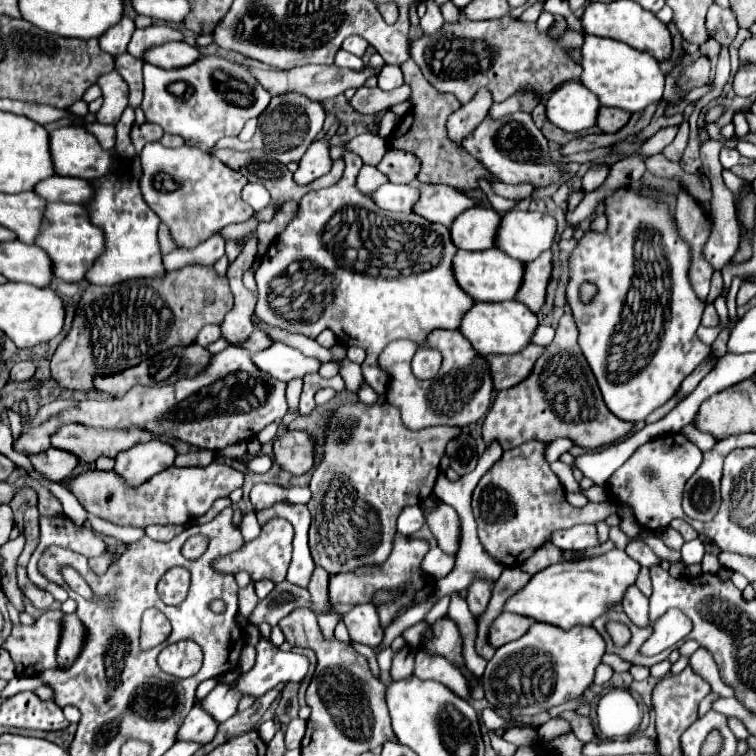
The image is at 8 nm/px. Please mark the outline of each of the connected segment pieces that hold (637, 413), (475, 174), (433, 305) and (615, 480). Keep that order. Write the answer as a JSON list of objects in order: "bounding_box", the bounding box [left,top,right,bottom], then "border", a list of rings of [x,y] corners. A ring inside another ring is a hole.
[{"bounding_box":[567,188,709,422],"border":[[[623,188],[609,196],[605,206],[609,220],[607,232],[585,234],[571,254],[567,300],[579,328],[579,346],[597,378],[607,408],[621,420],[641,422],[655,408],[663,406],[677,392],[683,378],[689,376],[707,358],[709,348],[701,344],[695,334],[707,302],[699,300],[699,296],[695,296],[691,290],[687,280],[689,248],[677,236],[677,226],[671,220],[669,208],[665,204],[657,204]],[[583,282],[597,286],[595,298],[589,302],[579,298],[579,288]]]},{"bounding_box":[389,60,495,192],"border":[[[407,60],[401,66],[401,70],[403,70],[403,76],[405,76],[405,82],[411,84],[411,104],[413,104],[413,108],[401,118],[395,132],[389,136],[389,146],[413,152],[417,158],[421,158],[423,166],[421,166],[421,172],[419,172],[417,180],[423,182],[423,184],[447,184],[447,186],[453,186],[461,192],[477,188],[479,178],[495,180],[493,176],[489,176],[485,172],[485,168],[471,154],[467,154],[465,150],[459,150],[447,138],[445,122],[447,122],[449,114],[461,106],[461,102],[455,100],[455,96],[451,96],[451,94],[435,92],[435,88],[431,88],[431,84],[423,78],[423,74],[419,72],[419,66],[413,60]]]},{"bounding_box":[255,152,475,396],"border":[[[347,152],[343,158],[347,164],[343,178],[331,188],[309,192],[307,196],[303,196],[303,200],[299,202],[299,208],[301,208],[299,214],[293,218],[287,230],[273,240],[267,254],[263,256],[261,266],[255,272],[255,282],[257,282],[257,292],[259,292],[255,312],[257,316],[261,316],[265,322],[273,326],[285,328],[289,332],[305,334],[309,338],[317,338],[319,332],[323,332],[325,328],[331,328],[339,344],[363,348],[367,352],[367,358],[361,364],[363,376],[377,394],[385,396],[387,386],[389,386],[389,372],[379,366],[379,354],[383,352],[383,348],[387,348],[387,344],[391,344],[393,340],[415,342],[419,350],[415,352],[415,358],[413,358],[413,374],[417,378],[433,378],[439,372],[443,358],[439,350],[427,346],[429,332],[437,328],[457,330],[463,316],[471,310],[471,304],[475,304],[475,300],[471,300],[471,296],[467,296],[467,292],[463,292],[459,284],[455,284],[455,274],[451,272],[451,264],[447,262],[445,248],[439,252],[443,254],[439,256],[439,264],[419,274],[403,274],[399,278],[383,278],[383,276],[365,274],[365,260],[363,264],[359,264],[361,262],[359,252],[363,252],[363,248],[369,248],[369,244],[373,242],[353,240],[353,232],[359,234],[361,230],[359,228],[361,212],[379,212],[379,208],[367,194],[355,188],[355,176],[359,174],[359,168],[363,166],[361,158],[355,156],[353,152]]]},{"bounding_box":[607,432,702,532],"border":[[[683,432],[665,434],[639,446],[633,456],[609,478],[607,490],[617,502],[625,502],[633,508],[635,518],[643,528],[657,532],[667,528],[675,518],[685,520],[685,512],[681,510],[684,487],[701,462],[702,452],[687,440]],[[633,486],[637,496],[633,496]]]}]

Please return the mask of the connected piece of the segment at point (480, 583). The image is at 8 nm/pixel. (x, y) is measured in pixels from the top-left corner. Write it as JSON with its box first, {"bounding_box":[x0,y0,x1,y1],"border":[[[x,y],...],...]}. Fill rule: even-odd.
{"bounding_box":[467,580,493,618],"border":[[[475,580],[471,584],[469,594],[467,594],[467,604],[469,604],[469,610],[475,618],[479,618],[485,612],[489,598],[491,598],[491,588],[493,588],[493,584],[485,582],[485,580]]]}

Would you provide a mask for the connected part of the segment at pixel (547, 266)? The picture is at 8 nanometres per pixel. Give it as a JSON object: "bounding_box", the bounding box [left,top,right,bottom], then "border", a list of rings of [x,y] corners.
{"bounding_box":[515,250,553,312],"border":[[[547,250],[537,260],[529,262],[525,266],[523,286],[521,286],[515,300],[525,304],[533,312],[539,312],[545,304],[545,294],[547,294],[547,284],[551,280],[551,270],[553,270],[553,252]]]}

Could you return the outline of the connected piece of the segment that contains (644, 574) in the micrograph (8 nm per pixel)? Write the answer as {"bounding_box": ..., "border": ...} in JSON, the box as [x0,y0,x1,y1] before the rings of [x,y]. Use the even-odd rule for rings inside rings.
{"bounding_box":[635,568,651,598],"border":[[[641,568],[635,586],[637,586],[637,588],[639,588],[647,598],[651,596],[651,578],[649,578],[649,570],[647,570],[647,568]]]}

